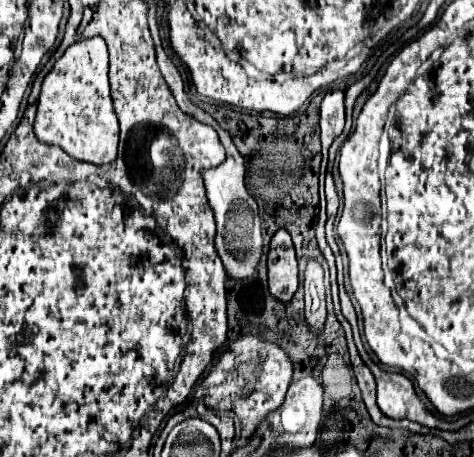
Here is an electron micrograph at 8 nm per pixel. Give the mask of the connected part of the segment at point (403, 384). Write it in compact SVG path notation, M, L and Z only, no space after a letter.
M360 335L354 337L356 339L356 347L360 351L362 361L370 367L370 371L376 377L376 385L378 385L378 407L384 415L392 417L392 419L410 419L416 421L420 425L426 425L430 429L456 429L458 423L456 421L444 421L440 417L436 417L434 413L430 413L424 403L420 401L420 397L414 391L414 385L408 377L400 375L400 373L388 373L382 371L372 359L370 355L364 351Z

